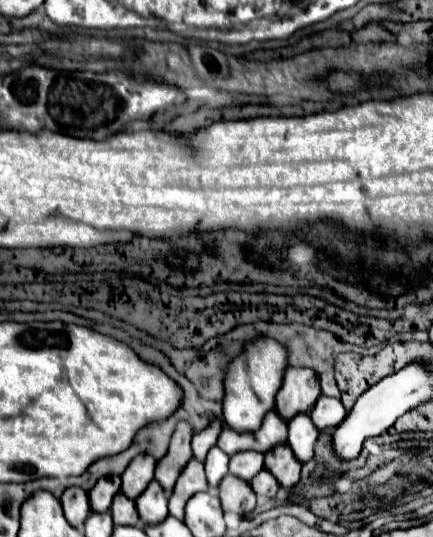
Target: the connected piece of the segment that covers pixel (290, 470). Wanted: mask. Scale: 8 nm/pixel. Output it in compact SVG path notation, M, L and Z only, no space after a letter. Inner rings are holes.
M288 442L274 446L272 450L268 450L264 466L270 470L270 474L286 488L292 488L298 484L300 480L300 460L292 454L292 448L288 446Z

